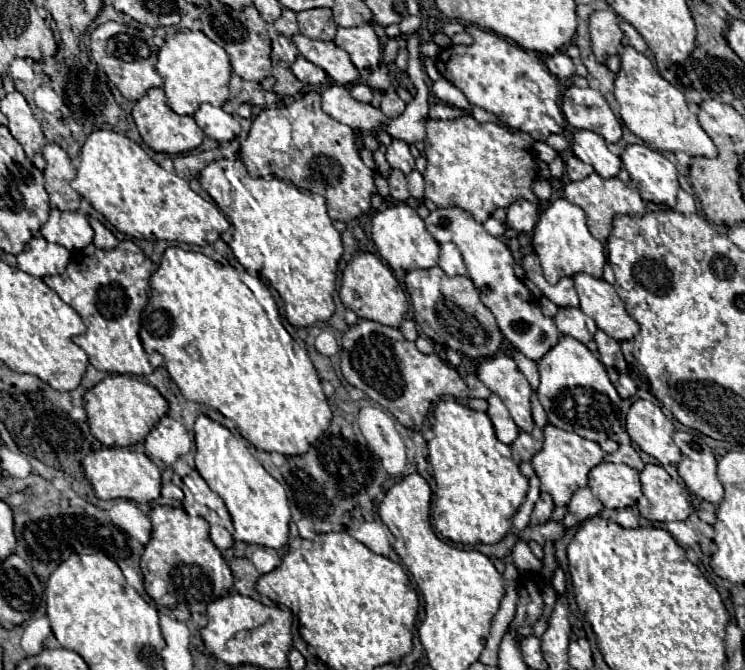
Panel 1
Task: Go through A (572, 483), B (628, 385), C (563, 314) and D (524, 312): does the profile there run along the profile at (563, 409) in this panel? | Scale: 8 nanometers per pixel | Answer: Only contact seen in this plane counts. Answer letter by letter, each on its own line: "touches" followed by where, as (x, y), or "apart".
A: touches (574, 432)
B: touches (618, 392)
C: touches (574, 338)
D: touches (550, 349)

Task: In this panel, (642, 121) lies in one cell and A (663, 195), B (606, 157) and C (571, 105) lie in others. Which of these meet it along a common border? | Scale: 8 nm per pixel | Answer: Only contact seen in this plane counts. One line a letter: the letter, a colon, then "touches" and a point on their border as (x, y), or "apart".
A: touches (653, 147)
B: apart
C: touches (619, 118)

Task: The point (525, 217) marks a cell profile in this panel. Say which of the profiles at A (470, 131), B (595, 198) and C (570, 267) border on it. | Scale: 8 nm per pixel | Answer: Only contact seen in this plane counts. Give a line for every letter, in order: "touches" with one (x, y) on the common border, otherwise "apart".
A: touches (523, 198)
B: apart
C: touches (536, 222)

